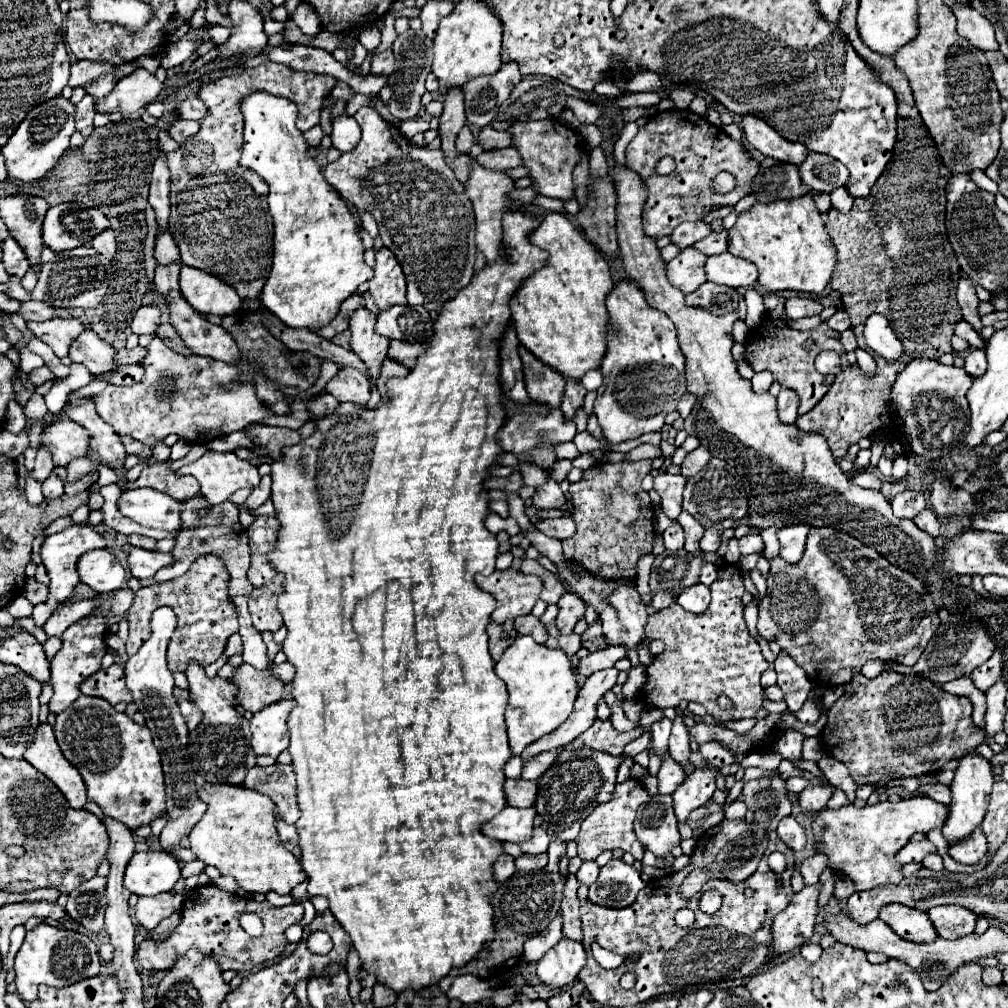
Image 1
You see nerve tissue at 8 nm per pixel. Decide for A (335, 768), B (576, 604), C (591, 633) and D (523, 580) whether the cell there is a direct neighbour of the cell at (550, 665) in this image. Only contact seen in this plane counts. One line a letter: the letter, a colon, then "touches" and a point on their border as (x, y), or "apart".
A: touches (506, 707)
B: apart
C: apart
D: apart

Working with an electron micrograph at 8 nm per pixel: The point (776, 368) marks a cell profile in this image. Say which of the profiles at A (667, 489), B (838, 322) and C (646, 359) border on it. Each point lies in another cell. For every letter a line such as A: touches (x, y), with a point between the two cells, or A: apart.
A: apart
B: touches (832, 328)
C: apart

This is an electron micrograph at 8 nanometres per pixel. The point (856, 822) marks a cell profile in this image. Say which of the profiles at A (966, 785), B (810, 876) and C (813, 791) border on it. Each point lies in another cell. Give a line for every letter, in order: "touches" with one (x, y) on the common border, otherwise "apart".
A: touches (947, 817)
B: touches (824, 855)
C: touches (819, 811)

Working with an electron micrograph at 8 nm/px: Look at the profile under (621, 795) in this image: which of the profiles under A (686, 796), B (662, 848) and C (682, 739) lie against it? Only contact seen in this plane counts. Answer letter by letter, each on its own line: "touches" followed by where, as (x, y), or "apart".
A: apart
B: touches (633, 825)
C: apart

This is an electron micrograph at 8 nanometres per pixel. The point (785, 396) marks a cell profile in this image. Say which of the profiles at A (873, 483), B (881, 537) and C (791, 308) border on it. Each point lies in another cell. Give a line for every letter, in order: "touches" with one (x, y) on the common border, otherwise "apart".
A: apart
B: touches (778, 416)
C: apart

